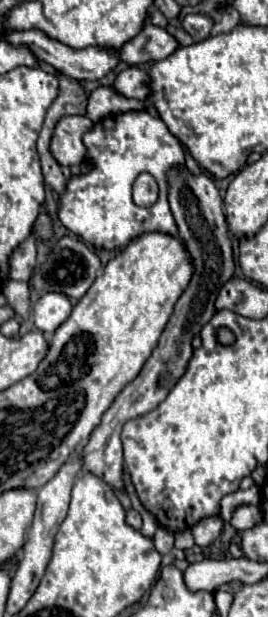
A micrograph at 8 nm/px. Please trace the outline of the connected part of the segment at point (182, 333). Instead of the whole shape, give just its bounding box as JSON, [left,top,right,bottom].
[83,168,235,494]

